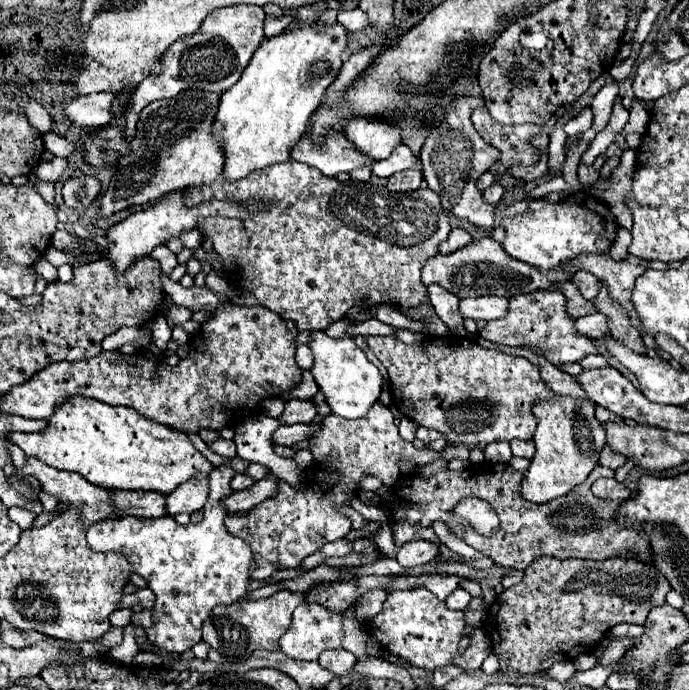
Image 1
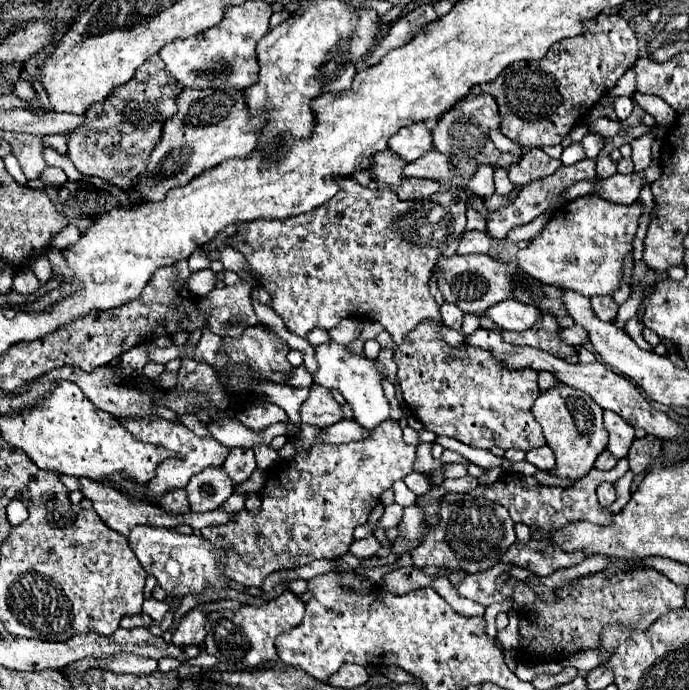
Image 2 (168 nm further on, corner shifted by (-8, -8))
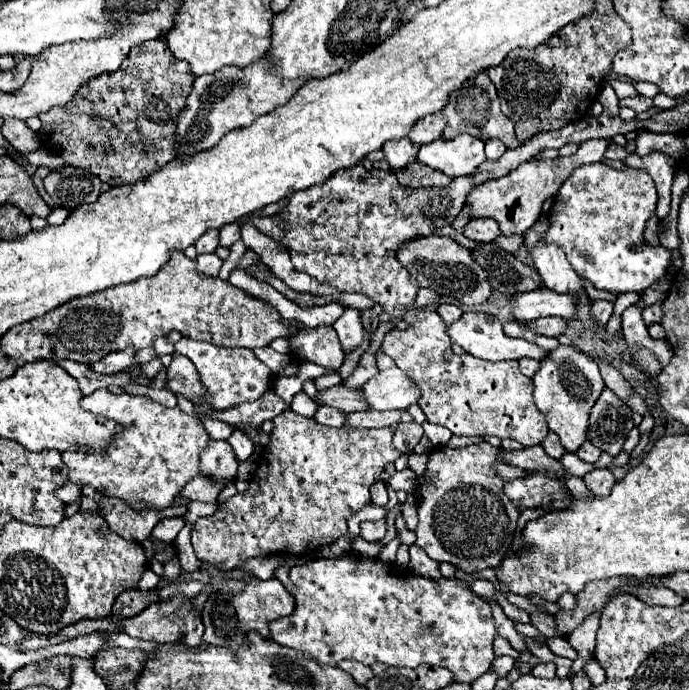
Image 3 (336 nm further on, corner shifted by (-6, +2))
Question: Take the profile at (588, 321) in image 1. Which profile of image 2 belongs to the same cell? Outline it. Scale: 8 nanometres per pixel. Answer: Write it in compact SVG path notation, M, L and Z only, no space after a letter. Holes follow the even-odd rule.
M573 324L569 328L561 328L561 340L571 346L583 346L587 342L587 332L577 324Z

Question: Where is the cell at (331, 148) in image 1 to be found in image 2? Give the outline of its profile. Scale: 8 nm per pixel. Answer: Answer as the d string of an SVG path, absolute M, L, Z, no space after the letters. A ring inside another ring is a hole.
M385 150L379 152L377 156L373 156L373 164L371 164L371 172L377 180L389 184L389 186L399 186L403 180L403 168L407 166L407 162L399 156L395 156L395 152Z

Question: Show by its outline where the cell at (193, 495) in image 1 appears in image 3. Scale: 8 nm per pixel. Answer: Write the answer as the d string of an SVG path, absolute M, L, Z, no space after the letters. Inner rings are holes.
M211 440L209 446L201 452L199 474L207 476L213 482L231 482L231 480L235 480L237 464L239 462L237 462L229 442Z

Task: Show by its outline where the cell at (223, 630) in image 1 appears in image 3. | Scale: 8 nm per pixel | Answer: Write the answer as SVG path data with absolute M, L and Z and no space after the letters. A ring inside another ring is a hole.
M255 576L245 580L245 590L241 594L211 594L203 608L203 624L205 634L203 642L209 646L225 646L231 650L239 650L245 646L247 634L257 632L261 638L269 638L269 622L289 616L295 610L295 598L285 590L285 586L277 578L259 580Z

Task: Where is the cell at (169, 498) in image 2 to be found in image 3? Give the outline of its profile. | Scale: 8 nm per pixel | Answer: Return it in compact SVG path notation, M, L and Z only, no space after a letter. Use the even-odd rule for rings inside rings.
M195 476L193 480L189 480L183 490L179 492L179 496L187 498L187 500L201 500L201 502L211 502L213 498L217 498L217 494L223 490L223 486L209 486L209 482L205 482L205 478Z

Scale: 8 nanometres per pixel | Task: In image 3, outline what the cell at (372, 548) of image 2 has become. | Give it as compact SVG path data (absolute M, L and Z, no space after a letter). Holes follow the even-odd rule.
M385 520L361 522L361 534L359 536L367 542L379 542L385 536Z

